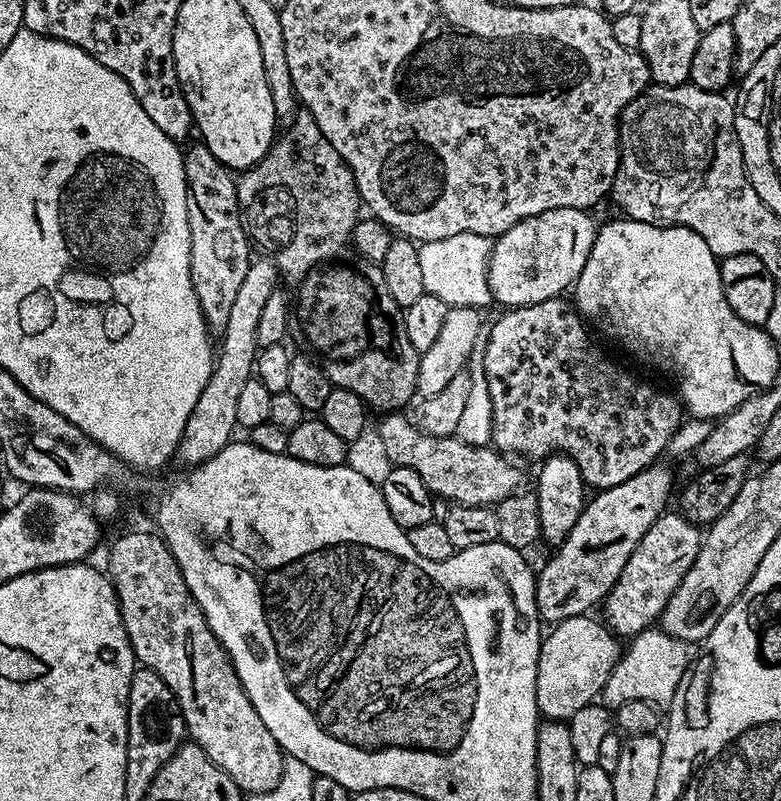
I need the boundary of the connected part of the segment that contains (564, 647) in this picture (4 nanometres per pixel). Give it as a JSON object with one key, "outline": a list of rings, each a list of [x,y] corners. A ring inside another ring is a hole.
{"outline":[[[585,614],[566,618],[553,627],[556,629],[549,636],[547,633],[541,639],[540,657],[536,667],[536,706],[541,717],[568,722],[574,712],[593,703],[603,693],[606,682],[622,655],[622,644],[599,619],[596,621],[594,617],[595,615]]]}

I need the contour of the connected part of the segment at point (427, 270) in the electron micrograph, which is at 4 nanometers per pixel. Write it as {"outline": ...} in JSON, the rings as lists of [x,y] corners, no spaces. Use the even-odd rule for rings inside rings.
{"outline":[[[454,234],[445,240],[425,240],[419,245],[418,263],[422,265],[422,286],[425,292],[442,298],[453,308],[484,310],[493,303],[488,281],[488,259],[493,241],[482,234]]]}

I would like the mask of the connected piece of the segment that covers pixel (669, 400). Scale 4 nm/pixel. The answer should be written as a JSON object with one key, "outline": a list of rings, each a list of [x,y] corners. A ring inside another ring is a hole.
{"outline":[[[557,298],[501,313],[489,334],[487,331],[484,344],[484,377],[492,407],[492,444],[499,451],[517,452],[535,462],[552,453],[564,453],[577,464],[585,485],[593,484],[596,490],[634,478],[634,474],[665,455],[672,435],[682,423],[681,401],[673,393],[672,397],[615,364],[592,341],[589,325],[569,301],[567,304],[564,298]]]}

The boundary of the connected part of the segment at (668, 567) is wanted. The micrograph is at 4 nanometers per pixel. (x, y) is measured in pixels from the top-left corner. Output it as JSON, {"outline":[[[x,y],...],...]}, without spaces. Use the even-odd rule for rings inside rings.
{"outline":[[[676,510],[665,511],[654,526],[646,530],[642,542],[638,542],[634,554],[630,554],[630,562],[622,566],[618,582],[614,582],[602,605],[603,619],[617,637],[631,638],[659,621],[666,602],[670,602],[674,590],[678,590],[686,570],[694,566],[701,539],[701,529]]]}

